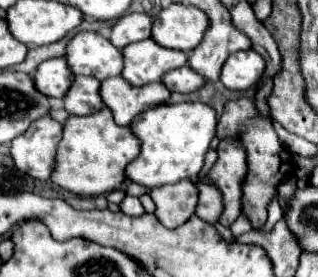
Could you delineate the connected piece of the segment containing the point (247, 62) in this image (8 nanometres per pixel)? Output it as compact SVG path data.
M252 49L236 51L222 65L220 81L228 89L244 91L248 87L254 87L256 81L260 81L262 73L264 73L264 67L266 67L266 63L256 51L252 51Z

